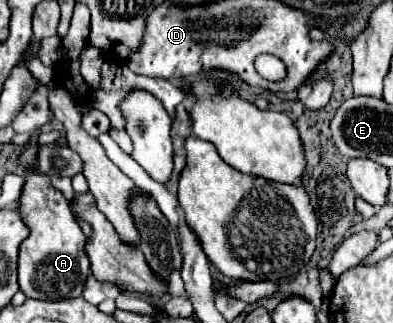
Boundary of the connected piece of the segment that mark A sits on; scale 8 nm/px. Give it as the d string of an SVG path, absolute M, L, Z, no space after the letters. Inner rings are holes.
M40 170L26 174L26 184L18 200L20 214L30 228L30 236L20 244L18 282L28 298L38 300L64 300L82 296L84 282L90 274L90 260L86 256L86 236L80 230L70 202L50 184L48 176Z

